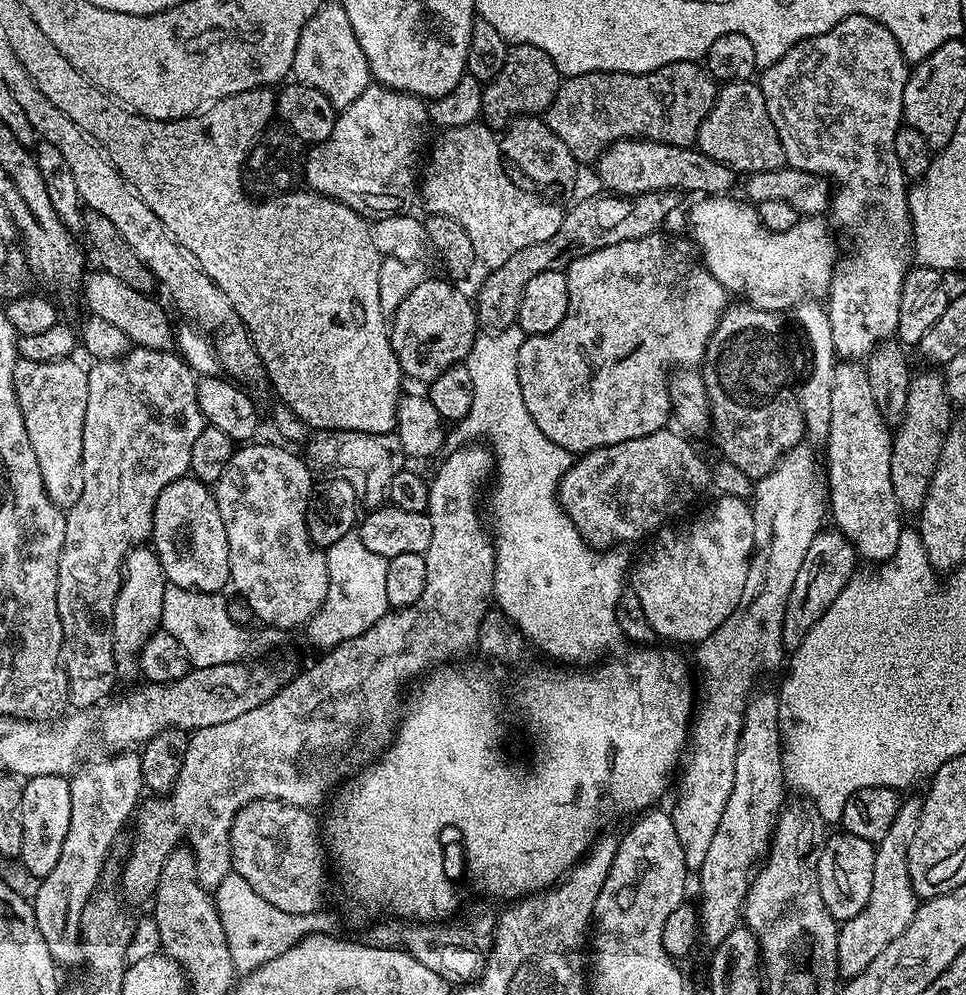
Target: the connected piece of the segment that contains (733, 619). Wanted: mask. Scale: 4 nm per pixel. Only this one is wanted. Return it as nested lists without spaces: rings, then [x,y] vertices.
[[[807,446],[790,449],[773,472],[755,481],[751,506],[754,550],[742,598],[734,614],[695,649],[696,664],[704,675],[704,693],[701,696],[699,693],[698,711],[690,725],[690,747],[683,765],[684,777],[680,780],[680,801],[670,812],[688,870],[698,870],[702,866],[706,850],[710,850],[710,841],[718,834],[722,810],[726,810],[726,802],[730,802],[744,712],[754,692],[752,683],[763,668],[778,667],[780,659],[782,664],[786,656],[782,642],[786,598],[790,598],[794,578],[798,578],[810,542],[814,542],[822,530],[820,523],[824,516],[826,520],[826,484],[821,473],[820,476],[816,473],[815,454]]]

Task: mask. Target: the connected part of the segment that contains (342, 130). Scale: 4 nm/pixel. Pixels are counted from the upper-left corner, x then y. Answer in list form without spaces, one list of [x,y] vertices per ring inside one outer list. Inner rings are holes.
[[[375,82],[369,83],[366,90],[362,90],[362,94],[358,98],[354,98],[354,102],[350,106],[339,109],[336,121],[334,122],[334,130],[330,130],[330,138],[326,138],[320,144],[311,145],[309,154],[302,164],[302,172],[304,168],[304,176],[308,179],[307,187],[313,192],[318,192],[322,196],[328,196],[332,200],[342,202],[346,206],[350,206],[350,210],[360,213],[365,218],[379,218],[382,216],[399,216],[407,213],[408,208],[412,204],[412,199],[418,196],[418,169],[422,164],[422,156],[420,160],[420,147],[424,144],[424,127],[429,127],[428,110],[425,101],[419,96],[412,96],[409,92],[395,92],[393,88],[385,88],[383,84]]]

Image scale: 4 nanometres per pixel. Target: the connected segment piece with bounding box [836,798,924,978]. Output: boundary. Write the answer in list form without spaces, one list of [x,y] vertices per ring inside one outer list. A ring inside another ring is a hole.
[[[905,799],[900,805],[898,814],[886,830],[886,838],[882,838],[875,845],[874,882],[870,886],[870,898],[866,906],[854,918],[843,921],[838,928],[838,954],[836,966],[839,975],[851,978],[862,974],[894,938],[898,938],[910,926],[918,907],[918,897],[914,886],[910,882],[910,842],[914,842],[914,833],[918,830],[918,822],[922,818],[924,809],[923,799]]]

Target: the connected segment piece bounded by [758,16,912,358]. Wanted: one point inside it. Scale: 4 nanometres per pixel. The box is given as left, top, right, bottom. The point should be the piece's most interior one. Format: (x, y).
(837, 99)

